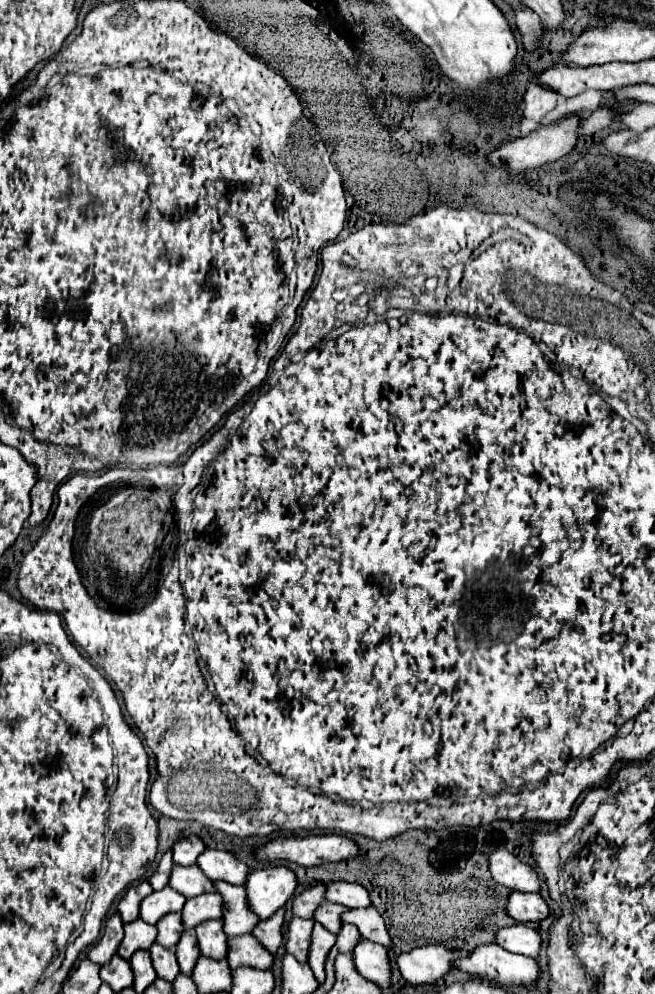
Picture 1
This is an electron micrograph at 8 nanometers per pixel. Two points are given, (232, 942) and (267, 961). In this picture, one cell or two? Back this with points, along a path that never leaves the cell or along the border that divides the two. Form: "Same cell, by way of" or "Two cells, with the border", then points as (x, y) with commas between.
Same cell, by way of (252, 951)

